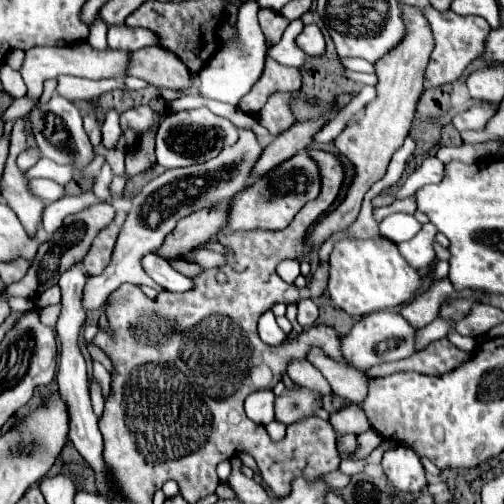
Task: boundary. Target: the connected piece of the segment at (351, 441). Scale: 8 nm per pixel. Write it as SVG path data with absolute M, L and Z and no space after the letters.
M338 434L336 438L336 446L338 446L338 452L344 454L344 456L352 456L358 448L358 442L356 442L356 434Z

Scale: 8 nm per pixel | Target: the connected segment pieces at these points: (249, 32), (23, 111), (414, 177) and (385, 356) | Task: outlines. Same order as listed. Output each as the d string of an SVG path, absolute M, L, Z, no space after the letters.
M244 2L244 6L240 6L238 18L234 24L236 38L224 42L220 50L212 56L212 60L208 60L206 66L199 72L200 96L220 100L226 104L240 102L240 98L246 96L254 86L254 82L260 78L264 68L266 44L264 44L264 34L260 30L256 14L258 14L256 2Z
M28 96L20 98L16 104L12 104L12 106L4 112L4 120L12 120L12 122L14 122L14 118L18 118L18 116L26 116L26 114L34 108L34 104L36 104L36 100L28 98Z
M436 156L434 158L426 158L404 182L404 186L398 192L406 192L406 196L414 194L418 188L426 186L426 184L436 184L446 176L446 164L440 162Z
M394 310L372 312L360 318L352 330L340 342L340 356L358 370L368 370L382 362L402 360L414 354L414 334L416 330Z

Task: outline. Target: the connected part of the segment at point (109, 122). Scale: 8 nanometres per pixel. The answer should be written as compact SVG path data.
M110 110L105 115L101 127L102 143L106 149L113 149L118 143L122 133L120 128L119 115L116 111Z

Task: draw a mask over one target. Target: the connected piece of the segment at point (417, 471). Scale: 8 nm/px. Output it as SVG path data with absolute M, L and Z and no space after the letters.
M394 446L384 452L382 470L394 488L402 492L422 492L428 484L420 458L414 450L404 446Z

